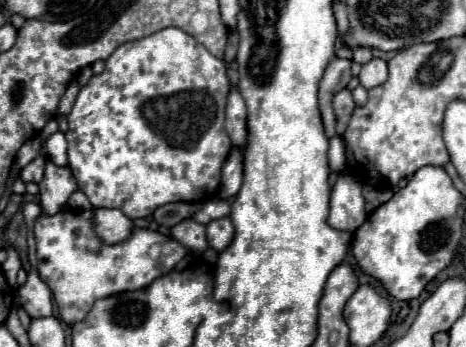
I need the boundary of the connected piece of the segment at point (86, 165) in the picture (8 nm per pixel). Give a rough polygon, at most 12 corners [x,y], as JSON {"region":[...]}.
{"region":[[165,28],[79,92],[69,168],[131,220],[205,202],[225,62]]}

